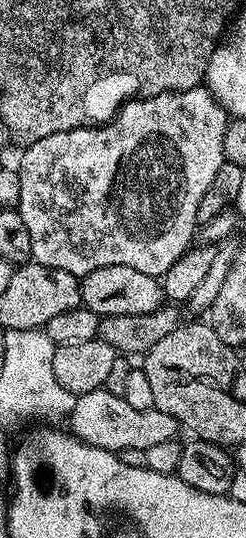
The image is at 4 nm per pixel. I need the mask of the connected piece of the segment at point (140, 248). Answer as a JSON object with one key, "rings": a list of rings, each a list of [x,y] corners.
{"rings":[[[201,85],[185,91],[164,91],[160,95],[144,95],[133,97],[121,106],[113,119],[94,127],[75,127],[62,133],[50,133],[50,137],[42,137],[42,141],[34,141],[23,148],[24,156],[20,159],[20,201],[18,210],[22,221],[26,221],[26,230],[30,233],[30,249],[35,262],[66,269],[66,273],[82,277],[86,273],[94,273],[94,269],[102,269],[106,265],[130,265],[130,269],[142,269],[142,273],[150,273],[163,277],[181,254],[193,244],[198,231],[198,201],[206,194],[210,181],[214,181],[218,169],[226,162],[224,158],[224,137],[230,122],[230,116],[224,110],[207,86]]]}

